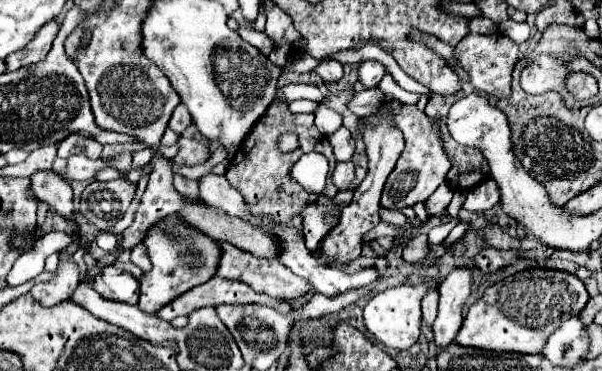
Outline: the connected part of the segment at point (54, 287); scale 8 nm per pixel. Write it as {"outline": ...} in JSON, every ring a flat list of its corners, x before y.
{"outline":[[65,257,65,259,59,259,55,277,47,283,33,285,31,295,43,307,53,307,53,305,59,305,59,303,71,299,75,285,79,285,79,267,71,257]]}

